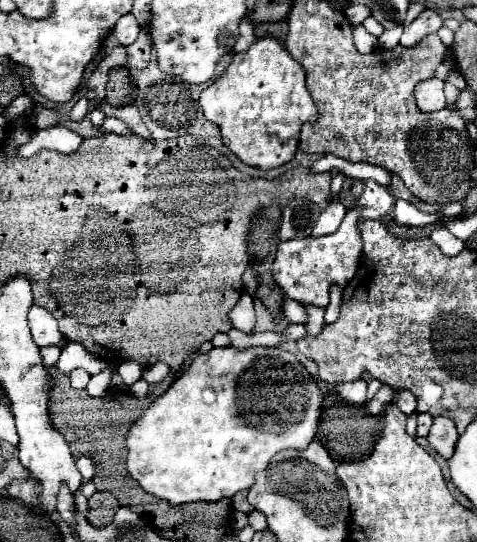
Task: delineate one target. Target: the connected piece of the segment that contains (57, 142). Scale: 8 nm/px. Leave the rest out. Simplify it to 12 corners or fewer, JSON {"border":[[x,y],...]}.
{"border":[[56,125],[34,131],[30,143],[18,147],[20,157],[40,149],[74,153],[82,137]]}

